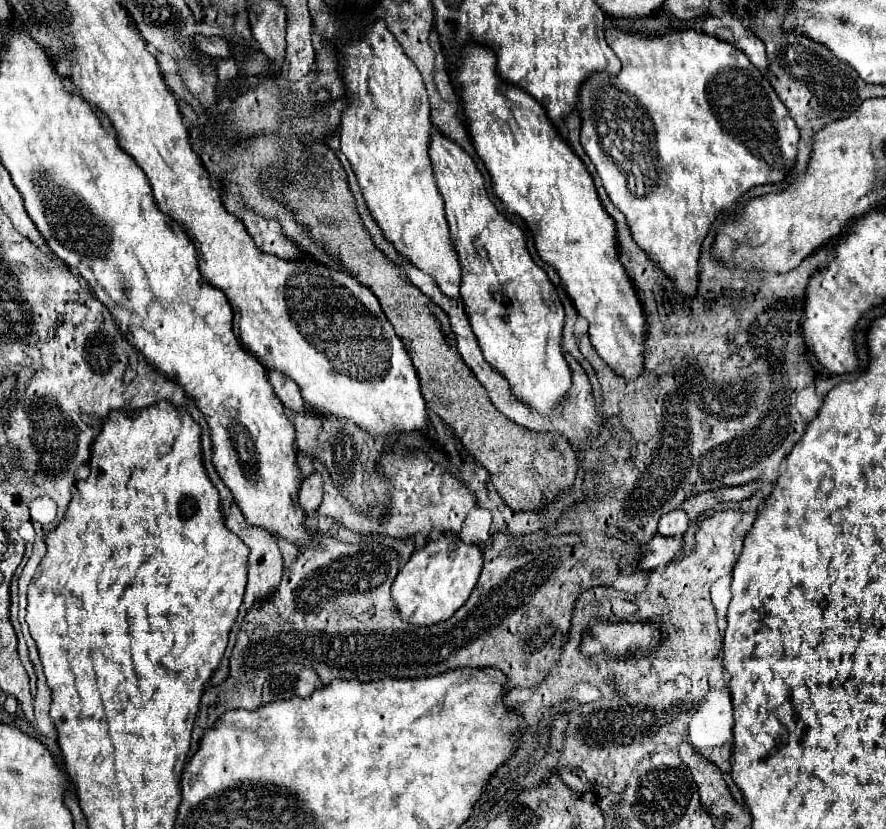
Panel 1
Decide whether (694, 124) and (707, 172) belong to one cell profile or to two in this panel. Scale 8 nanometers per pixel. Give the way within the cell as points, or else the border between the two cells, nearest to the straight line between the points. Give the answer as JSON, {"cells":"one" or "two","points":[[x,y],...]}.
{"cells":"one","points":[[700,148]]}

